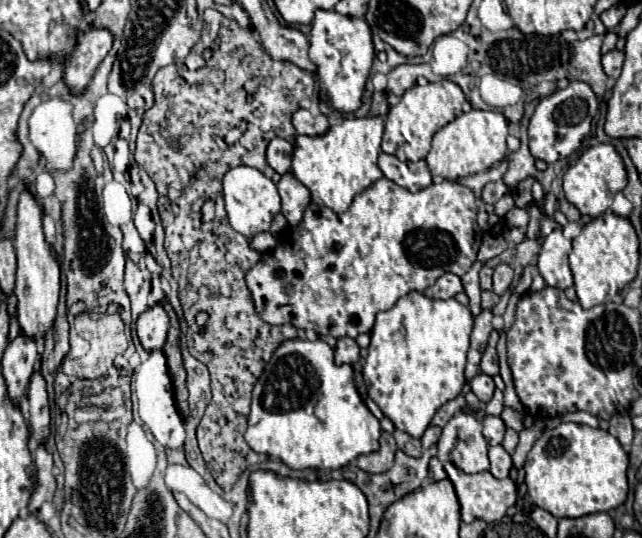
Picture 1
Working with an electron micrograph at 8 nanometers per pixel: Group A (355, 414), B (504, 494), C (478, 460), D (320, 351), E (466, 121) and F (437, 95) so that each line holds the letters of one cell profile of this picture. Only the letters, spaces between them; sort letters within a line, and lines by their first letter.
A D
B
C
E
F

